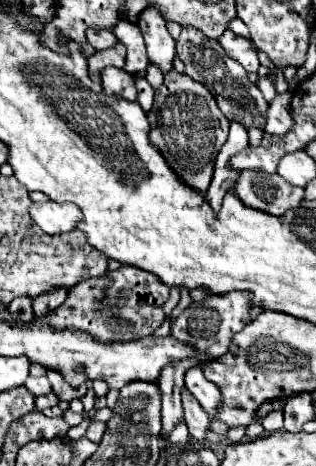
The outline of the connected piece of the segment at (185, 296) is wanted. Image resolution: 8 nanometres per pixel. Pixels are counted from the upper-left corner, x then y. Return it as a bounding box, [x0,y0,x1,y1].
[170,287,193,319]

